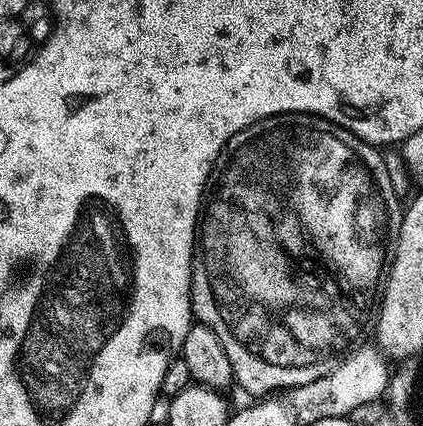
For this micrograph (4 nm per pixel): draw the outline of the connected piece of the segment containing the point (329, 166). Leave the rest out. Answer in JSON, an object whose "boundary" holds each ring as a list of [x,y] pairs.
{"boundary":[[[278,114],[276,118],[254,122],[227,141],[203,191],[195,252],[191,260],[191,313],[198,325],[208,326],[217,340],[221,340],[221,348],[225,348],[225,356],[229,356],[231,377],[236,387],[239,385],[245,393],[255,394],[251,396],[271,396],[274,390],[287,392],[292,386],[309,384],[333,372],[333,368],[337,368],[337,364],[366,339],[363,337],[372,333],[379,317],[379,299],[395,239],[399,236],[403,211],[400,195],[395,194],[393,184],[389,184],[383,154],[370,142],[362,142],[345,128],[315,114]]]}

